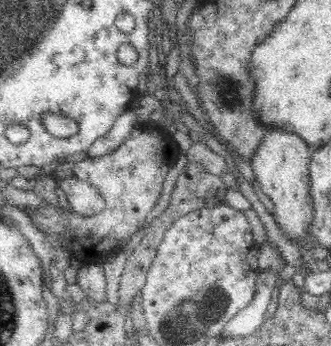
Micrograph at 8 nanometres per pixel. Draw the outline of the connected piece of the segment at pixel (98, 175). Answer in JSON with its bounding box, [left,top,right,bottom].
[28,121,180,262]

